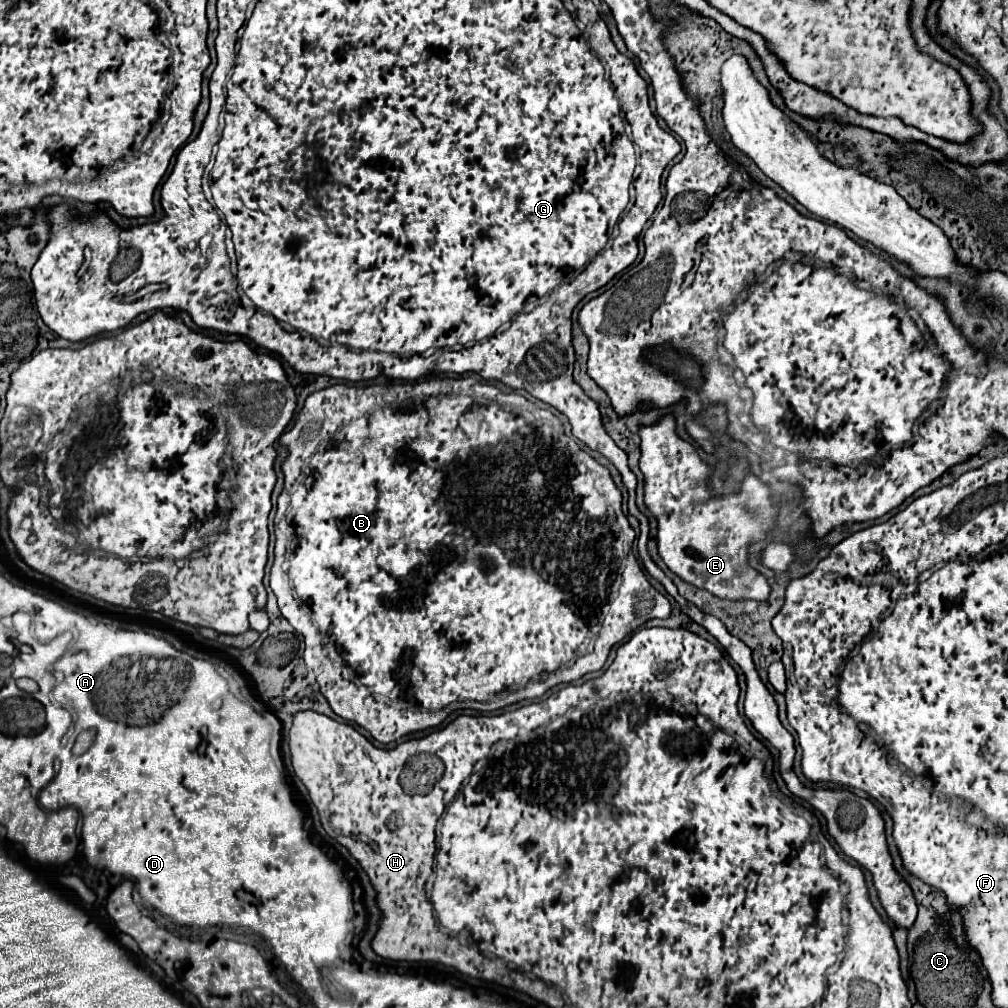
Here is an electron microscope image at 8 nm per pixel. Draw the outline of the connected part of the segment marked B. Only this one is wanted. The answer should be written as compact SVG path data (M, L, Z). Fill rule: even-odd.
M447 376L369 388L349 388L345 384L337 384L305 398L293 426L281 434L279 444L287 446L289 454L281 464L285 488L279 496L275 514L275 564L271 568L271 590L277 596L281 614L297 632L303 634L305 664L315 672L321 694L327 698L333 712L365 728L377 742L389 744L405 734L429 728L429 714L457 700L491 702L503 698L507 706L525 698L543 696L555 684L573 682L587 672L601 670L611 646L621 642L627 634L639 630L647 620L669 618L669 600L649 584L637 558L631 554L635 532L625 514L621 526L621 492L615 488L609 470L593 456L583 452L573 438L565 436L563 424L557 416L535 406L521 394L503 394L491 384L477 384L473 378ZM289 484L293 484L291 506L285 512Z

